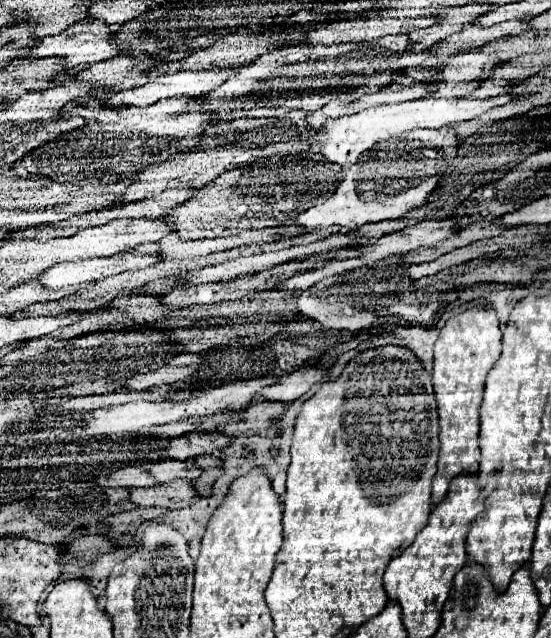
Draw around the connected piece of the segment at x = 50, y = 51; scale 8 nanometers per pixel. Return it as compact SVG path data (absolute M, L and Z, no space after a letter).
M74 23L70 25L66 31L58 33L58 35L50 35L50 37L44 37L36 43L36 47L24 47L20 49L20 55L22 59L24 57L58 57L64 61L64 65L68 69L72 67L78 67L78 65L90 65L90 63L98 63L98 61L104 61L104 59L112 59L120 53L118 47L110 45L108 43L108 37L114 33L112 27L108 27L106 23Z

